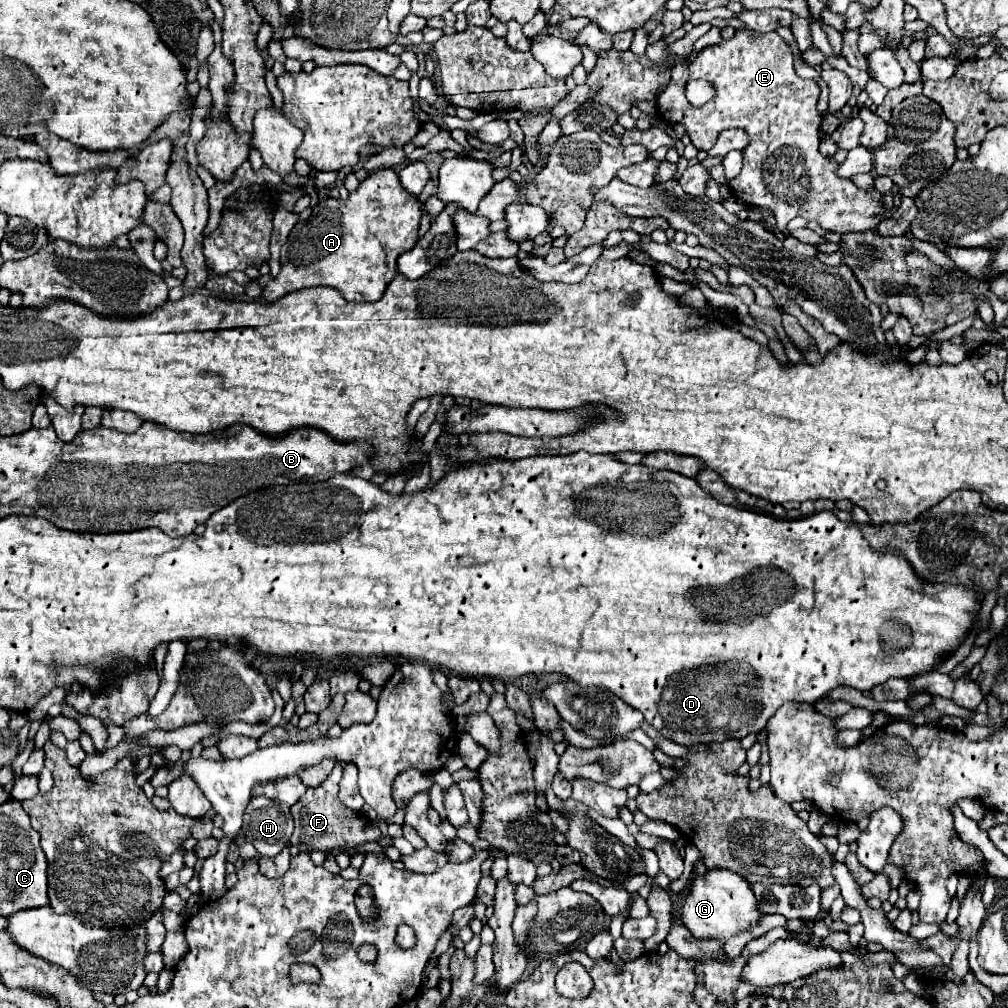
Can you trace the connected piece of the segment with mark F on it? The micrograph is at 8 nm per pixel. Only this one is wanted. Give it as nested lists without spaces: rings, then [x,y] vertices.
[[[336,763],[332,773],[318,785],[318,787],[308,787],[306,793],[290,807],[290,813],[294,817],[294,835],[292,835],[292,845],[298,847],[300,851],[312,853],[312,851],[330,851],[334,847],[346,847],[354,849],[356,845],[362,845],[366,841],[376,841],[380,839],[380,829],[366,819],[362,813],[354,813],[352,809],[340,805],[340,799],[336,797],[336,789],[342,777],[342,765]]]

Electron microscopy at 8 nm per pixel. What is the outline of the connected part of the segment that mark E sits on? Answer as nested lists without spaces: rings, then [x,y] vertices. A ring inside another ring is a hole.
[[[736,29],[734,37],[728,41],[722,41],[714,47],[706,47],[700,51],[688,67],[674,67],[670,85],[658,95],[658,115],[668,125],[684,125],[686,135],[690,137],[692,145],[698,151],[708,151],[714,147],[716,137],[720,131],[726,129],[744,129],[748,135],[748,145],[742,149],[742,173],[730,183],[730,189],[734,197],[756,205],[756,207],[770,207],[778,229],[786,229],[788,221],[794,217],[804,217],[806,221],[816,221],[824,231],[834,233],[846,233],[846,231],[868,231],[876,229],[880,221],[886,217],[886,207],[882,203],[884,195],[876,189],[864,191],[856,187],[850,179],[838,179],[836,167],[830,157],[824,157],[818,153],[820,145],[820,123],[822,117],[816,111],[818,103],[818,85],[816,81],[800,79],[794,73],[792,65],[792,49],[780,39],[776,31],[772,33],[756,33],[750,29]],[[690,79],[708,79],[716,87],[716,97],[706,103],[704,107],[692,107],[684,95],[686,83]]]

